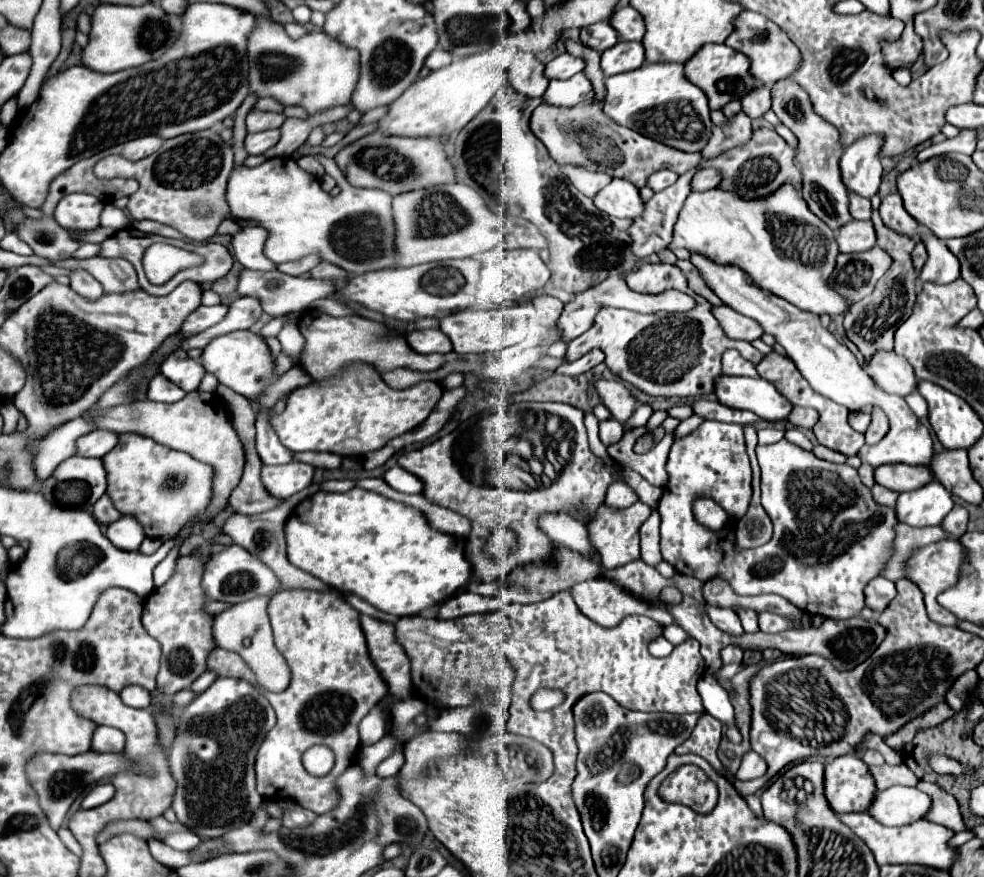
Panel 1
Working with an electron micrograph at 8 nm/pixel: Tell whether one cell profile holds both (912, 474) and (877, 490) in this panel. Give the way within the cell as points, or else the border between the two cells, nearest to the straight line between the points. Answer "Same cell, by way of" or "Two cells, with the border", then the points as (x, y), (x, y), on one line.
Two cells, with the border (876, 484), (883, 485), (884, 487), (891, 489), (892, 491), (897, 491), (899, 494)

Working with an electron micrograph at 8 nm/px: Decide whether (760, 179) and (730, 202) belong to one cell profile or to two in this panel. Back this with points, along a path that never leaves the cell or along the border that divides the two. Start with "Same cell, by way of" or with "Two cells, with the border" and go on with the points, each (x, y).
Two cells, with the border (720, 186), (721, 188), (735, 191), (745, 198), (758, 198), (765, 196), (765, 194), (770, 194), (785, 182), (788, 182)

